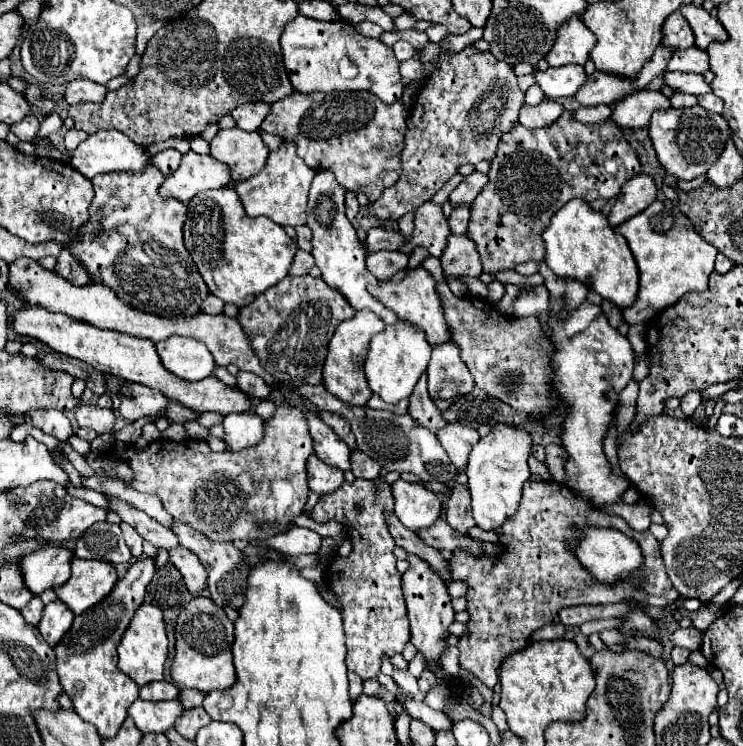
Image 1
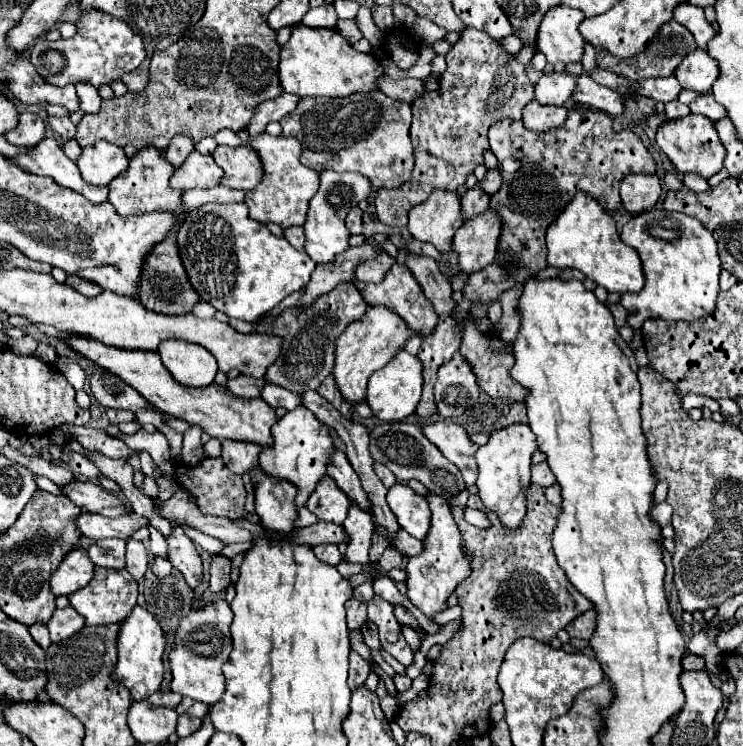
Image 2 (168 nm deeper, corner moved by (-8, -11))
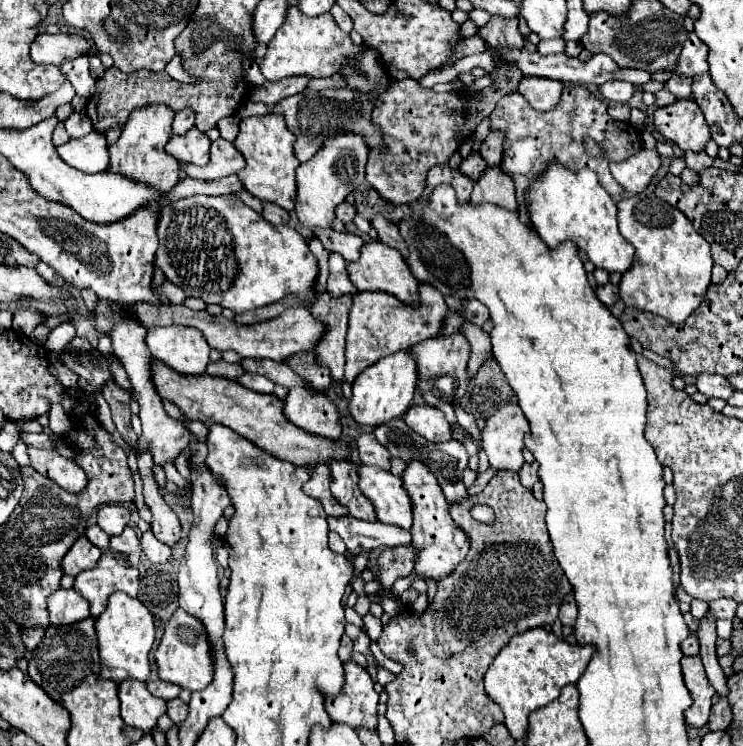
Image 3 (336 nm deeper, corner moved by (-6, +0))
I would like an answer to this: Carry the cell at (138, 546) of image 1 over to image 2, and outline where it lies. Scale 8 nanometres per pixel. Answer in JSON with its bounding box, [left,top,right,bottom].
[127,539,147,579]

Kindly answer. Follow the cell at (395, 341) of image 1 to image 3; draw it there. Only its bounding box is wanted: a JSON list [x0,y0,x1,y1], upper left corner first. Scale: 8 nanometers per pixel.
[349,350,417,424]

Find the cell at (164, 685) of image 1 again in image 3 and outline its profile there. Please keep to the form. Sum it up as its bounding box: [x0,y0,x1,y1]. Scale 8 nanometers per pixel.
[147,680,181,700]

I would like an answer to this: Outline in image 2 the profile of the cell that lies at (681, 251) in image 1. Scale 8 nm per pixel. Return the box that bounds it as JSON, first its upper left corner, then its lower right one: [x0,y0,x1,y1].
[621,207,721,331]

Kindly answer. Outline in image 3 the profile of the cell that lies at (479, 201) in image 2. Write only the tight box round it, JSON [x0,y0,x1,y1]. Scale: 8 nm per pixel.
[459,152,487,182]

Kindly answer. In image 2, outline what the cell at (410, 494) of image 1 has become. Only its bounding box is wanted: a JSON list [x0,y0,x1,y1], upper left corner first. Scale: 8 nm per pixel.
[387,483,431,539]

